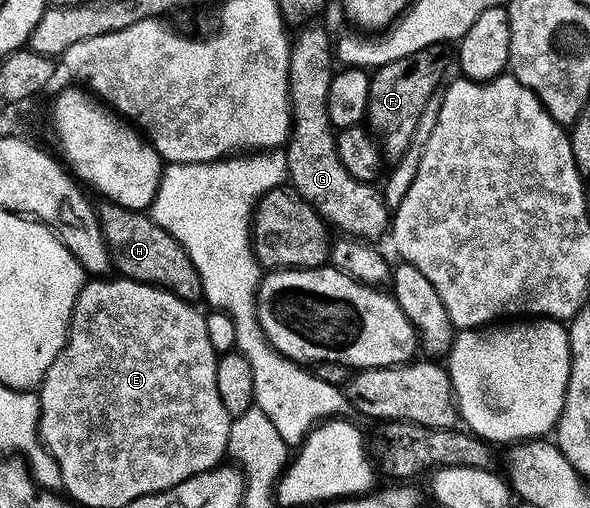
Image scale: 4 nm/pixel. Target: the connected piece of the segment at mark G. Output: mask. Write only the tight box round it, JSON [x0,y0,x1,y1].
[284,17,390,241]

